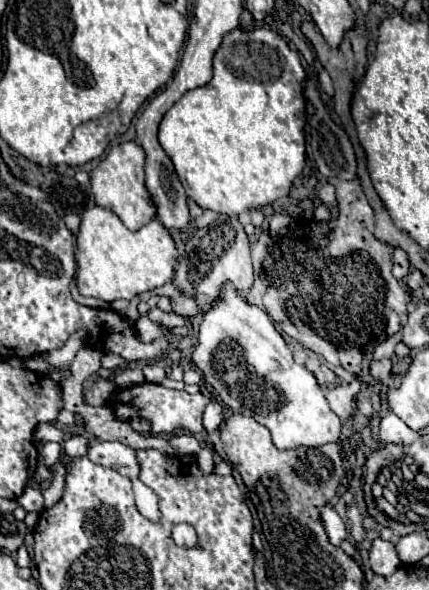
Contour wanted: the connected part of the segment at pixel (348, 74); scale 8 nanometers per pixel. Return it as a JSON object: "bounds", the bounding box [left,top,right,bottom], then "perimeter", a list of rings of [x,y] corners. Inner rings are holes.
{"bounds":[301,23,367,119],"perimeter":[[[303,23],[303,25],[301,25],[301,31],[303,31],[303,35],[311,41],[317,59],[321,61],[321,65],[327,69],[327,73],[329,73],[331,79],[333,79],[333,85],[335,85],[335,95],[333,95],[335,107],[333,107],[333,109],[335,109],[335,113],[339,115],[339,119],[353,119],[353,117],[351,117],[351,101],[353,101],[353,95],[355,95],[355,91],[357,91],[357,81],[363,79],[363,75],[365,75],[365,65],[367,65],[367,57],[365,57],[367,39],[363,37],[363,31],[361,31],[361,29],[349,31],[337,51],[333,51],[333,49],[325,43],[323,35],[319,35],[319,31],[317,31],[317,27],[315,27],[313,23]]]}

